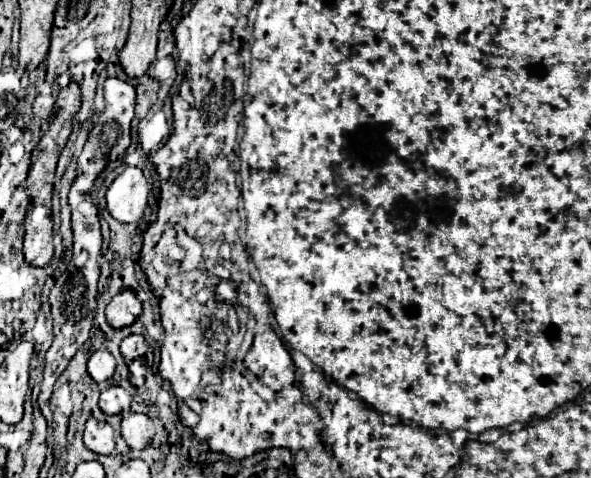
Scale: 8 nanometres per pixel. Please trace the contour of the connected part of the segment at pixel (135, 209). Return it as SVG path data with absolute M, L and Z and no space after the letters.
M126 167L106 191L110 215L120 223L138 221L144 215L150 185L138 167Z

